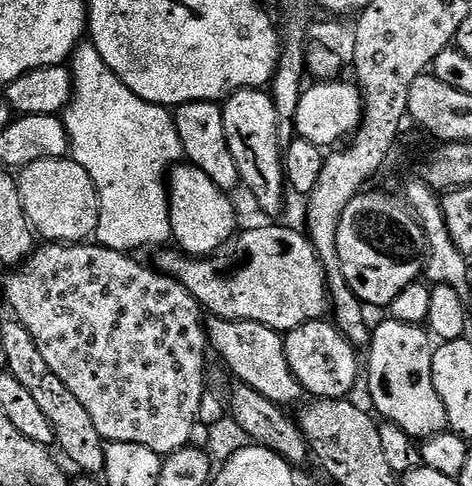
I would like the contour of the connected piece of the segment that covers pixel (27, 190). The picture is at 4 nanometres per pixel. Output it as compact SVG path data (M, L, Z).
M71 158L39 160L19 173L20 197L33 233L41 241L53 244L79 244L95 237L100 217L100 199L96 183Z

